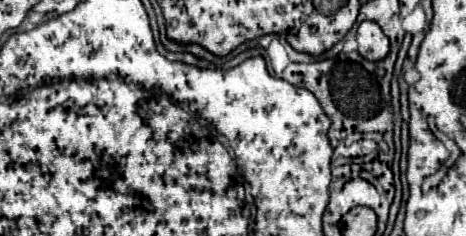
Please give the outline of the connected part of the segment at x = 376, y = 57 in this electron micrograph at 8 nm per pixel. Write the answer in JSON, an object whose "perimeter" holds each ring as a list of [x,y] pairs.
{"perimeter":[[[362,22],[356,32],[358,52],[372,62],[380,62],[390,52],[390,42],[376,22]]]}

